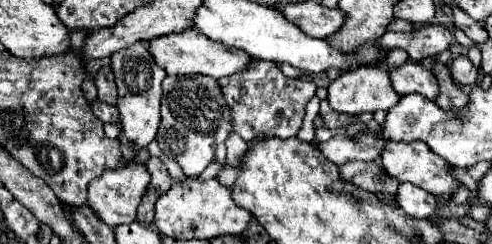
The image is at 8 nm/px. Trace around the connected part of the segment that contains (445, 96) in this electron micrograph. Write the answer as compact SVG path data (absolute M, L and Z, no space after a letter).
M436 63L432 69L434 77L438 79L438 97L436 97L436 105L442 109L462 109L468 101L468 95L456 87L456 83L450 77L450 71L446 65Z

